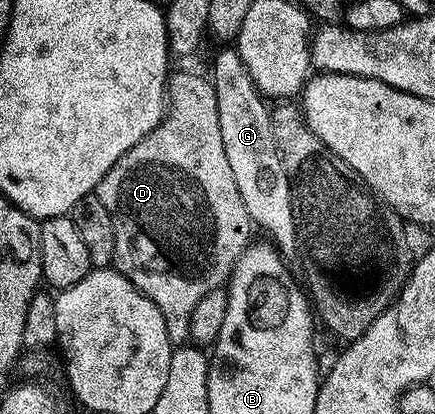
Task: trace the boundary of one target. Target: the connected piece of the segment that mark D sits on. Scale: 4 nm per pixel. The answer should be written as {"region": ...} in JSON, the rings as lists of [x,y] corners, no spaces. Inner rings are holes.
{"region":[[[174,69],[169,75],[165,119],[114,163],[95,192],[111,212],[111,224],[115,224],[113,266],[163,312],[163,324],[167,324],[173,347],[186,345],[195,304],[212,289],[228,283],[233,267],[251,242],[249,213],[227,162],[212,81],[206,75],[204,78],[189,70]]]}

